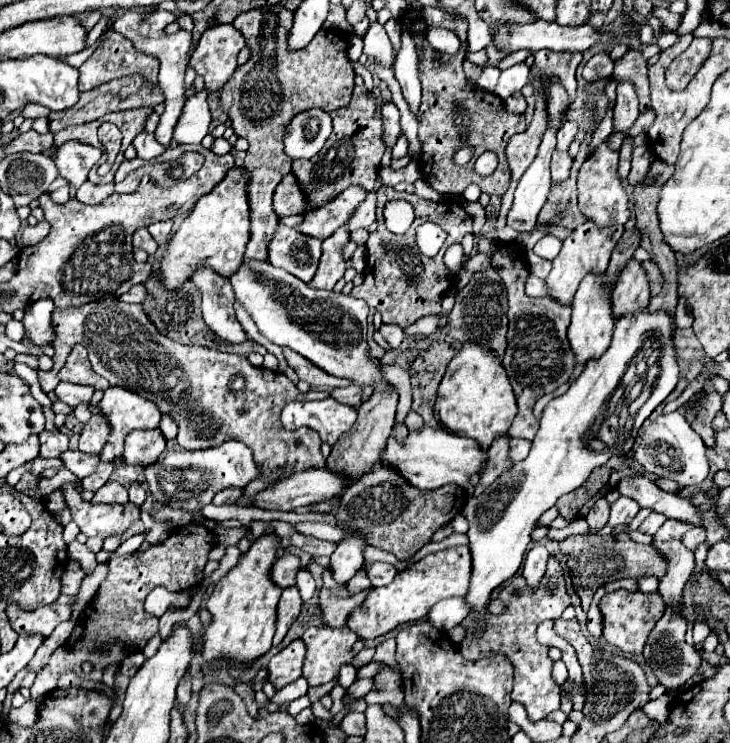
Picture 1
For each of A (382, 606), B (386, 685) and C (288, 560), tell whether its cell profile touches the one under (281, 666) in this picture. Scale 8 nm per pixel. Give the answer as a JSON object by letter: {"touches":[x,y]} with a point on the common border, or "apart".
{"A":"apart","B":"apart","C":"apart"}

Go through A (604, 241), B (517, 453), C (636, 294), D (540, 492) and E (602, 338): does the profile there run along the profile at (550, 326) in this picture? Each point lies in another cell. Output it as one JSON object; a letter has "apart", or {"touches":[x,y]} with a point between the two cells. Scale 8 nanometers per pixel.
{"A":{"touches":[557,301]},"B":{"touches":[522,438]},"C":"apart","D":{"touches":[537,430]},"E":{"touches":[567,337]}}

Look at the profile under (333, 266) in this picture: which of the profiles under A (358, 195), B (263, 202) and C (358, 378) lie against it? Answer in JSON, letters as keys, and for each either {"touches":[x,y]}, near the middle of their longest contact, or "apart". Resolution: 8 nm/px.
{"A":{"touches":[332,234]},"B":"apart","C":{"touches":[318,288]}}

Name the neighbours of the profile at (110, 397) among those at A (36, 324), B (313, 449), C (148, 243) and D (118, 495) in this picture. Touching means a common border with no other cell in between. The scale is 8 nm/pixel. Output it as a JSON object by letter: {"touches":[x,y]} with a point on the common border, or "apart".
{"A":"apart","B":{"touches":[140,395]},"C":"apart","D":{"touches":[102,486]}}

